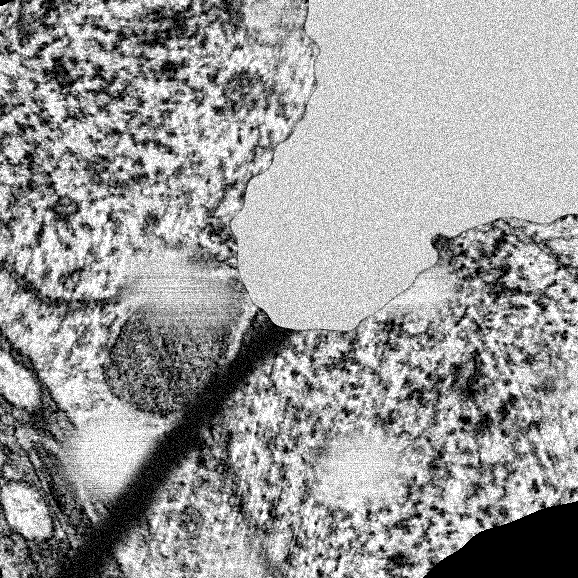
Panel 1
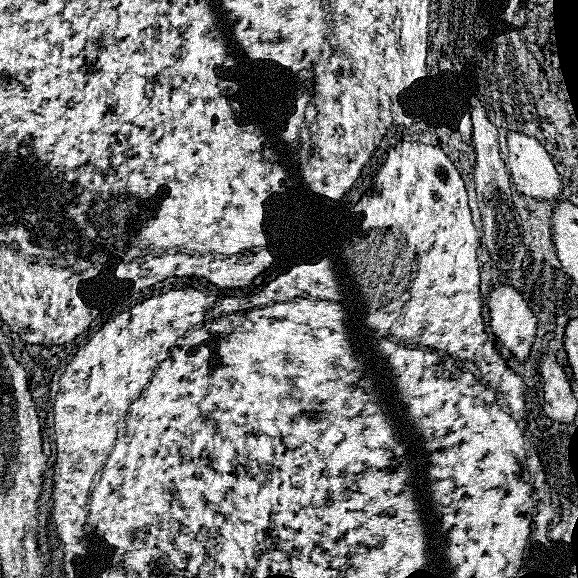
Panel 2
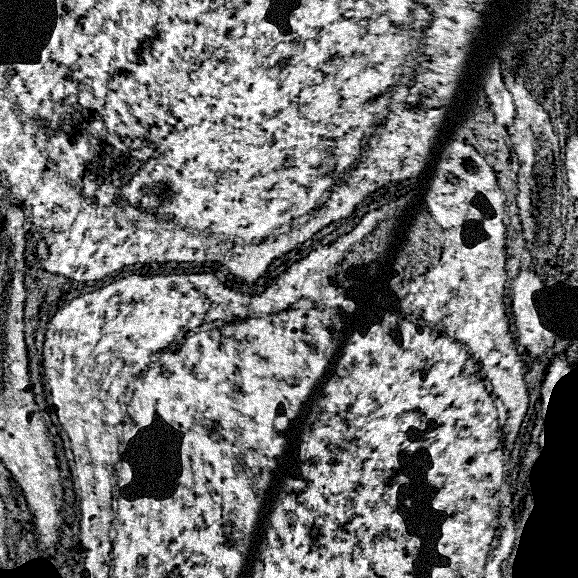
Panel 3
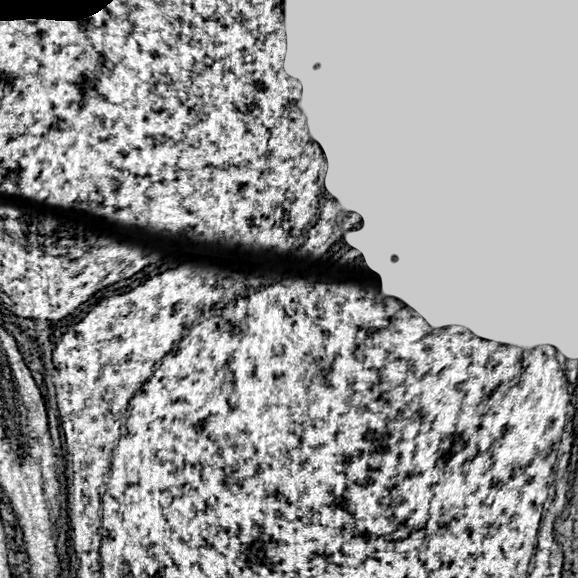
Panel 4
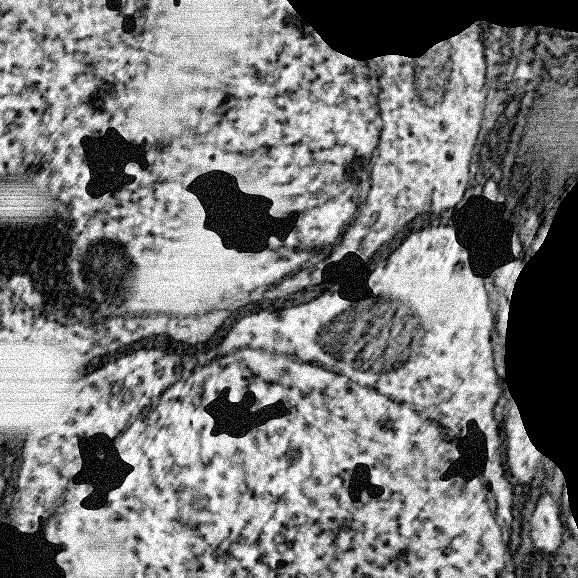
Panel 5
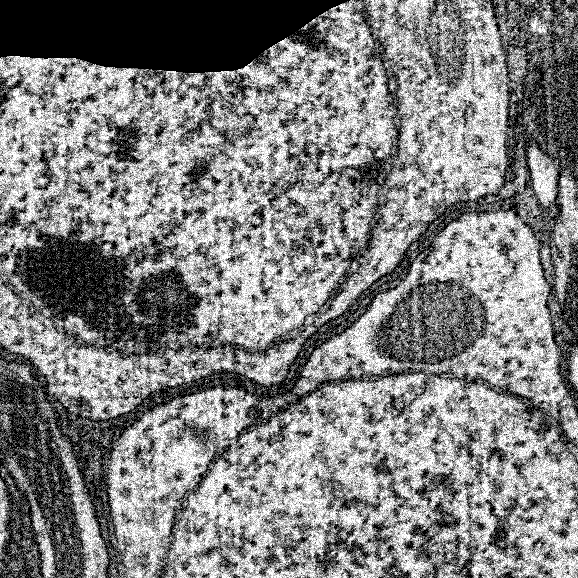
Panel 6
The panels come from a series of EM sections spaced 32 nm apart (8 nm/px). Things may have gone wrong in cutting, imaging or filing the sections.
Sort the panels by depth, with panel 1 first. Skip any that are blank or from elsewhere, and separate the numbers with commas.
1, 3, 4, 2, 6, 5

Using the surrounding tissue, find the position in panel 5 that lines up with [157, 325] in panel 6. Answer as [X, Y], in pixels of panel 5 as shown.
[99, 293]

